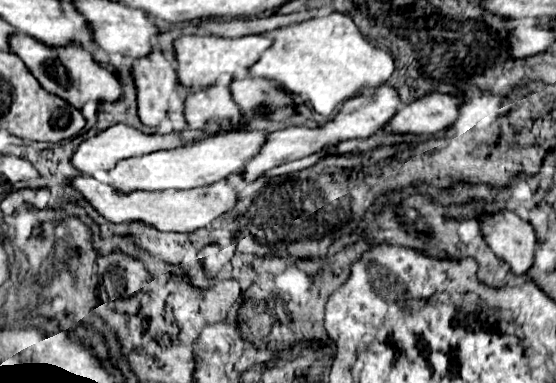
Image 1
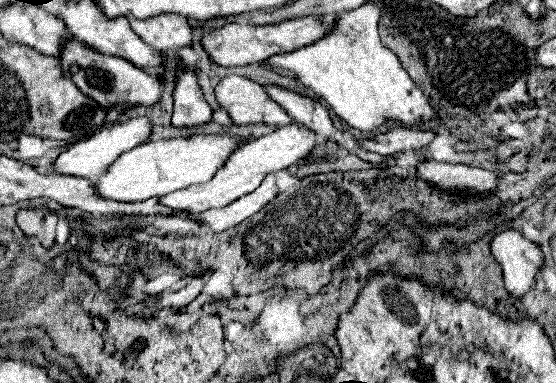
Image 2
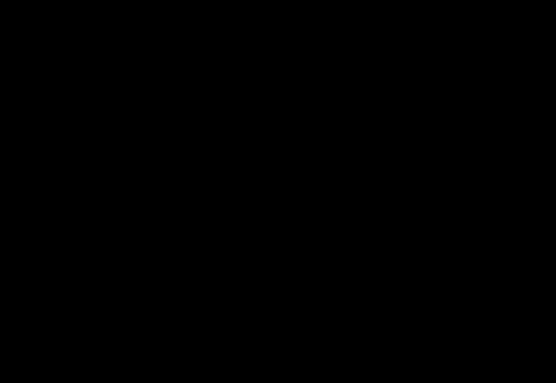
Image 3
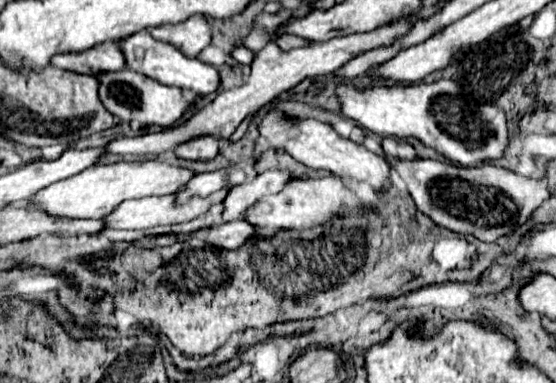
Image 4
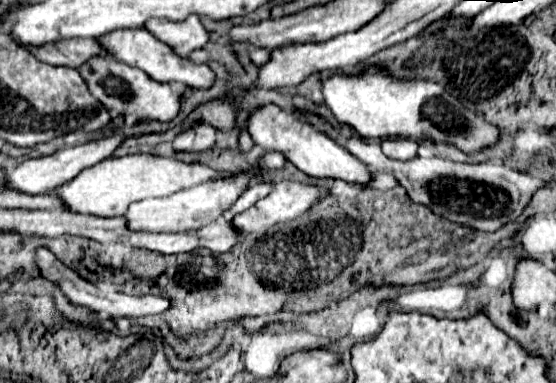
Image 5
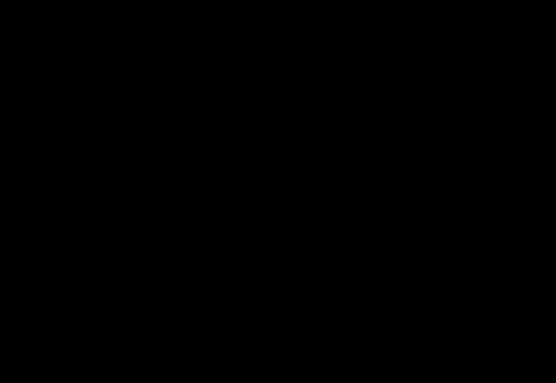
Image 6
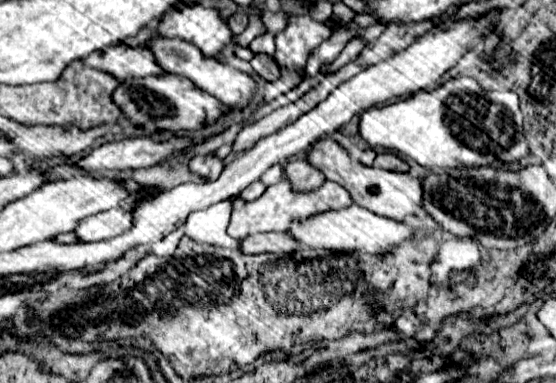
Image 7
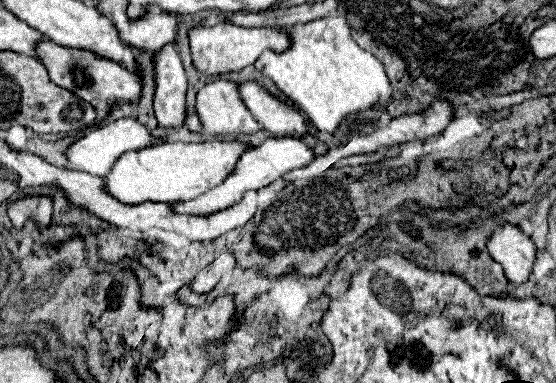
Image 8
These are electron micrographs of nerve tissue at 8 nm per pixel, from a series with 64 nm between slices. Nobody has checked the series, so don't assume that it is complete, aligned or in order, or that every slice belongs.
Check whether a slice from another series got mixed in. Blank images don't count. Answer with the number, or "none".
none

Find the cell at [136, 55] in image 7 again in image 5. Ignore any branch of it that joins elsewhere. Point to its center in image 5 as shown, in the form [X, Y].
[74, 54]

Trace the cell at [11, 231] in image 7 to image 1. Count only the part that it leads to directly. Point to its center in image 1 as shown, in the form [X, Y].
[204, 163]

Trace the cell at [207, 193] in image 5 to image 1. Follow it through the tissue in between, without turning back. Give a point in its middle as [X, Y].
[361, 116]

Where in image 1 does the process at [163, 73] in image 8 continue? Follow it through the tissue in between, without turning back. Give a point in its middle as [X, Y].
[154, 79]

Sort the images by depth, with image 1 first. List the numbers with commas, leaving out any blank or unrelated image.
1, 8, 2, 5, 4, 7

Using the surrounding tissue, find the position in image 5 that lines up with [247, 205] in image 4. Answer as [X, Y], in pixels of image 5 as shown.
[249, 210]

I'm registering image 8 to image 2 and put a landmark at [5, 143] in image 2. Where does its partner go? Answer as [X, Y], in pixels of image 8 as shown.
[1, 136]

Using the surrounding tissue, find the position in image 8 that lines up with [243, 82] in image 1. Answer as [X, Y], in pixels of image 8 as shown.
[241, 79]

